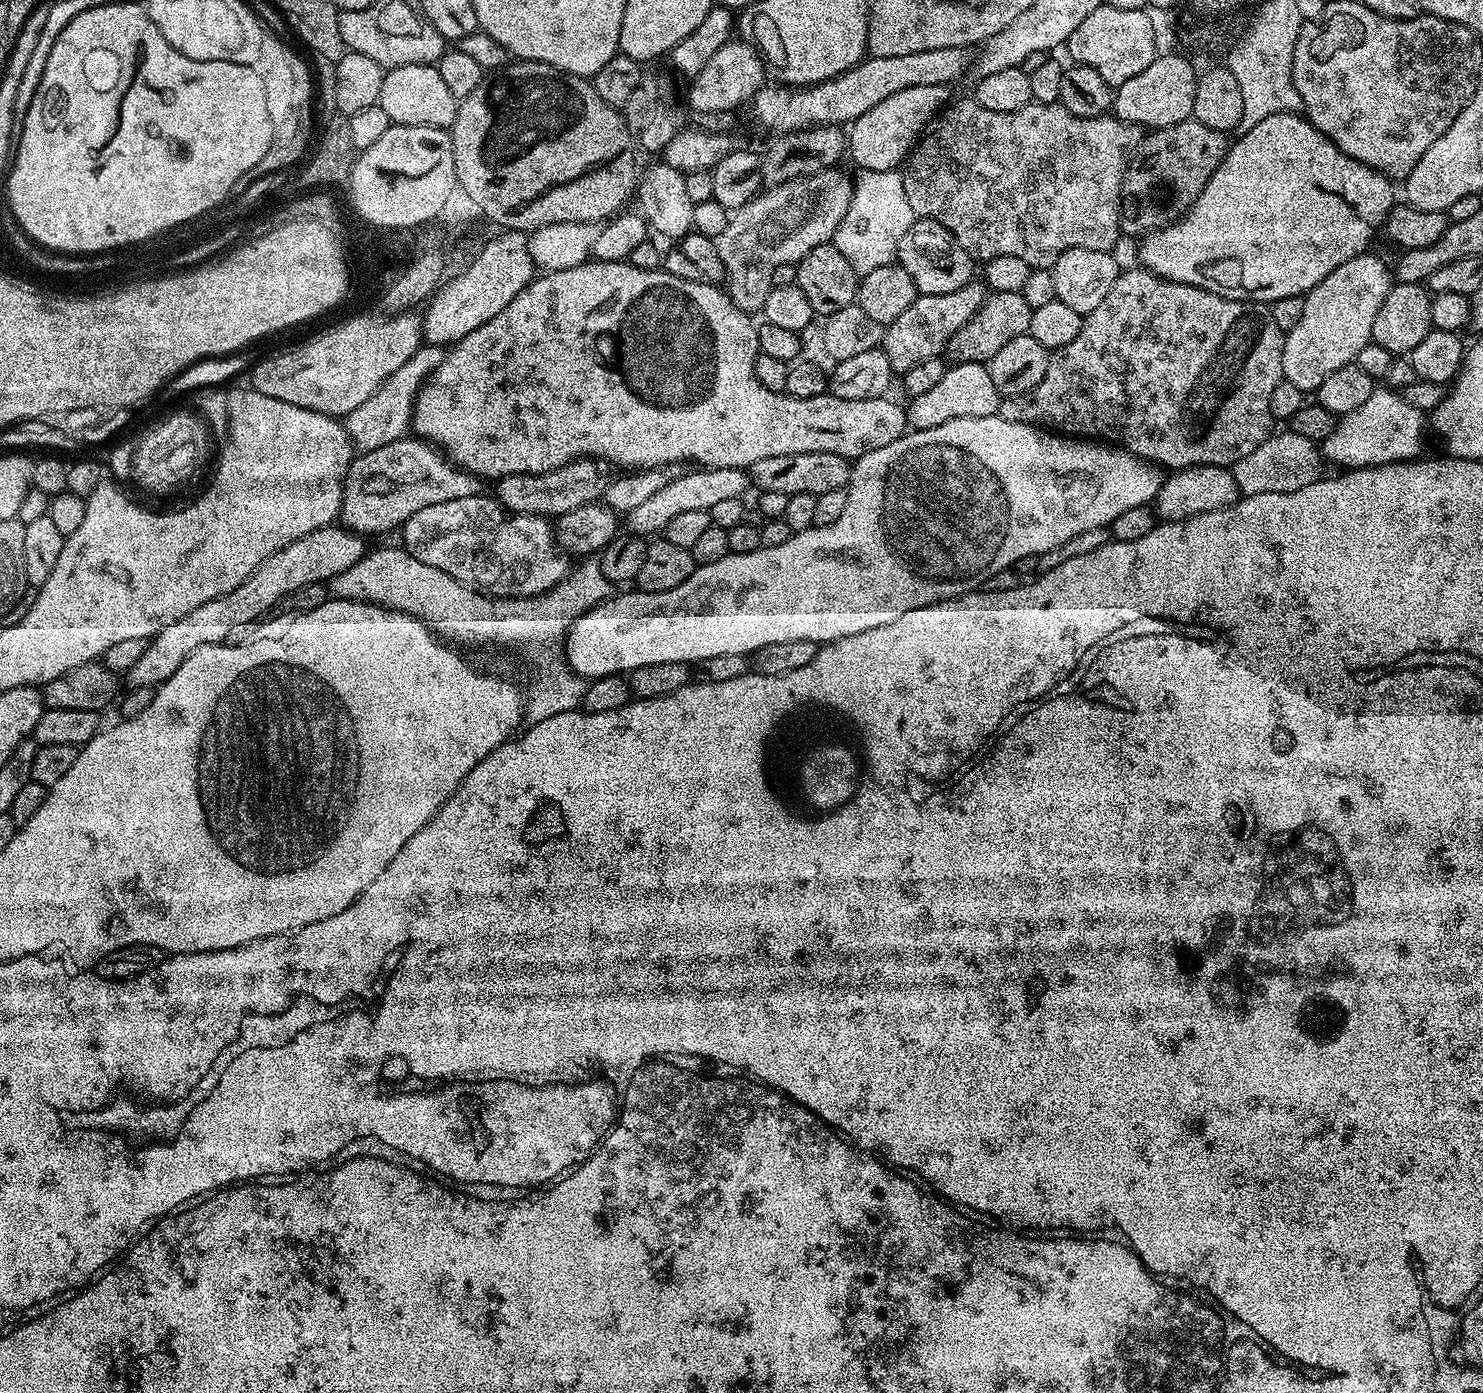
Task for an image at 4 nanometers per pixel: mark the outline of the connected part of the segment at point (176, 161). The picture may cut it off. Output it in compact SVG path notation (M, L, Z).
M105 2L78 14L78 18L74 18L74 22L58 34L54 50L50 50L50 58L46 58L46 70L42 70L38 94L34 94L34 102L30 102L30 110L26 114L22 142L7 173L8 204L12 207L12 216L28 236L45 249L57 248L65 254L104 254L109 251L107 248L123 249L127 242L136 241L136 236L148 236L148 232L156 232L156 228L164 228L164 224L184 220L184 216L192 216L192 212L200 212L200 208L216 204L216 200L228 192L228 184L232 184L240 172L254 170L254 166L262 162L262 154L270 150L272 135L269 119L268 112L264 112L264 92L260 92L260 80L256 80L252 72L232 68L232 62L186 58L186 54L174 50L174 46L162 38L162 30L158 30L141 5L139 8L136 4Z

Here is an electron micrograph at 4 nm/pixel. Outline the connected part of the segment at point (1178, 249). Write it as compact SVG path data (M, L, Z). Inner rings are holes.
M1285 110L1282 114L1274 114L1270 118L1265 118L1264 121L1258 122L1258 126L1254 126L1254 130L1243 133L1239 138L1241 140L1231 141L1218 170L1214 170L1210 182L1206 182L1202 194L1198 194L1191 208L1176 223L1168 225L1167 228L1160 228L1156 232L1149 232L1144 239L1139 241L1139 244L1141 243L1139 263L1143 267L1155 273L1156 276L1190 286L1198 286L1222 298L1271 302L1278 298L1304 296L1314 286L1318 286L1318 282L1322 282L1326 274L1338 270L1342 262L1350 262L1350 258L1365 255L1371 249L1368 247L1371 246L1376 231L1379 228L1381 231L1385 227L1387 218L1394 207L1394 199L1392 200L1394 184L1389 177L1383 172L1350 158L1342 150L1338 150L1338 146L1334 146L1334 142L1330 142L1326 134L1322 134L1307 118L1292 110Z

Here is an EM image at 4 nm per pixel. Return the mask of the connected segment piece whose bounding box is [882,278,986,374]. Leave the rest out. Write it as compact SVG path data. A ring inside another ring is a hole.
M974 278L962 290L954 290L954 294L917 295L916 301L907 308L894 322L884 329L882 345L886 358L890 358L895 373L903 374L910 366L918 366L918 362L926 362L926 358L944 356L950 338L978 314L984 305L986 288L979 279Z

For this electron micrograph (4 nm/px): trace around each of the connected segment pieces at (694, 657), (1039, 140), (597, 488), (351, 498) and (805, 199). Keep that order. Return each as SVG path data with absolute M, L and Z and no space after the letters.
M998 414L995 416L987 416L986 418L954 418L954 422L942 422L942 426L934 426L930 430L908 430L904 435L899 436L894 442L890 442L890 446L878 446L878 450L870 450L866 454L855 457L852 464L852 473L848 476L848 497L846 498L846 511L842 513L842 518L838 518L838 522L834 522L825 528L817 528L815 526L794 532L790 539L782 542L782 546L774 546L773 548L760 547L750 554L738 554L733 552L726 558L722 558L718 562L710 562L709 564L701 564L690 574L690 578L686 578L686 582L682 582L682 586L674 586L674 590L662 590L661 592L642 592L639 590L624 590L619 594L613 595L607 600L603 600L598 606L594 606L586 614L582 614L576 620L572 621L572 627L568 630L568 635L562 641L564 647L564 656L567 667L571 671L577 672L579 676L583 676L585 680L591 682L602 678L603 676L619 676L621 674L631 674L637 672L642 666L658 666L662 662L674 662L675 664L686 664L695 666L701 660L706 658L719 658L721 654L742 654L748 656L754 654L759 648L770 646L774 642L798 642L799 640L809 640L818 646L831 644L834 640L842 638L850 638L854 634L862 634L862 630L878 630L878 626L890 626L890 622L895 622L898 618L902 618L902 614L906 614L906 610L918 610L922 606L930 606L931 604L939 604L942 600L955 600L958 596L965 596L968 592L975 592L983 589L987 580L995 578L999 572L1004 572L1013 567L1018 561L1018 558L1023 558L1026 554L1043 555L1044 552L1054 551L1055 548L1060 548L1064 543L1070 542L1078 534L1083 534L1088 530L1095 528L1107 528L1120 514L1126 510L1131 510L1134 506L1142 506L1143 504L1151 505L1156 499L1158 490L1162 483L1162 472L1155 464L1149 464L1147 460L1143 460L1141 456L1136 456L1132 452L1128 452L1125 448L1113 446L1108 442L1101 442L1096 438L1077 438L1067 434L1057 434L1051 430L1037 428L1034 424L1023 424L1022 422L1010 422L1006 418L1002 418Z
M975 98L949 103L939 113L938 119L920 137L915 148L912 149L906 163L902 168L904 185L906 186L906 199L910 201L910 210L914 210L917 218L925 220L937 220L950 234L954 234L956 241L970 254L973 261L986 262L990 258L998 258L1002 254L1014 254L1022 258L1033 268L1051 269L1054 262L1066 250L1071 248L1085 248L1086 250L1102 250L1112 252L1115 244L1122 237L1122 209L1120 206L1120 191L1126 178L1128 163L1133 154L1138 150L1142 139L1142 130L1136 124L1128 124L1119 120L1115 114L1105 114L1094 118L1078 118L1070 114L1064 105L1037 104L1035 102L1022 106L1022 110L1010 110L999 112L998 110L986 110L978 106Z
M595 458L572 460L566 466L546 470L542 474L506 474L495 481L494 495L510 512L555 518L578 510L578 506L597 503L610 479L607 463Z
M408 434L401 440L389 442L369 452L361 451L353 459L344 479L339 519L342 521L343 527L352 532L358 532L365 538L380 536L383 532L394 531L395 528L397 531L410 517L418 514L418 510L422 510L425 506L438 506L442 502L454 502L454 498L481 495L480 484L482 484L481 477L461 467L435 444Z
M836 166L824 168L818 173L769 187L750 202L746 202L746 206L735 209L729 215L726 230L722 230L722 234L715 237L716 249L722 258L728 297L743 312L756 314L763 309L767 296L771 294L774 287L772 279L777 266L797 265L803 256L810 254L810 250L814 250L814 246L827 244L835 237L842 218L846 218L853 186L850 176L839 170L840 168Z

